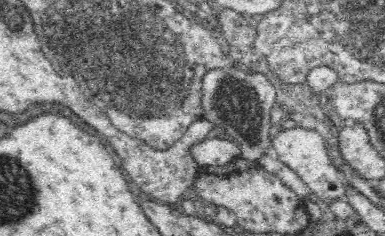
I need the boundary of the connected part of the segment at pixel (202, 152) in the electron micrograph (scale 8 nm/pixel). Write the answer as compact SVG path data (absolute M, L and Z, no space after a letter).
M213 134L193 145L191 153L198 165L204 166L223 166L242 154L232 140L220 139Z

